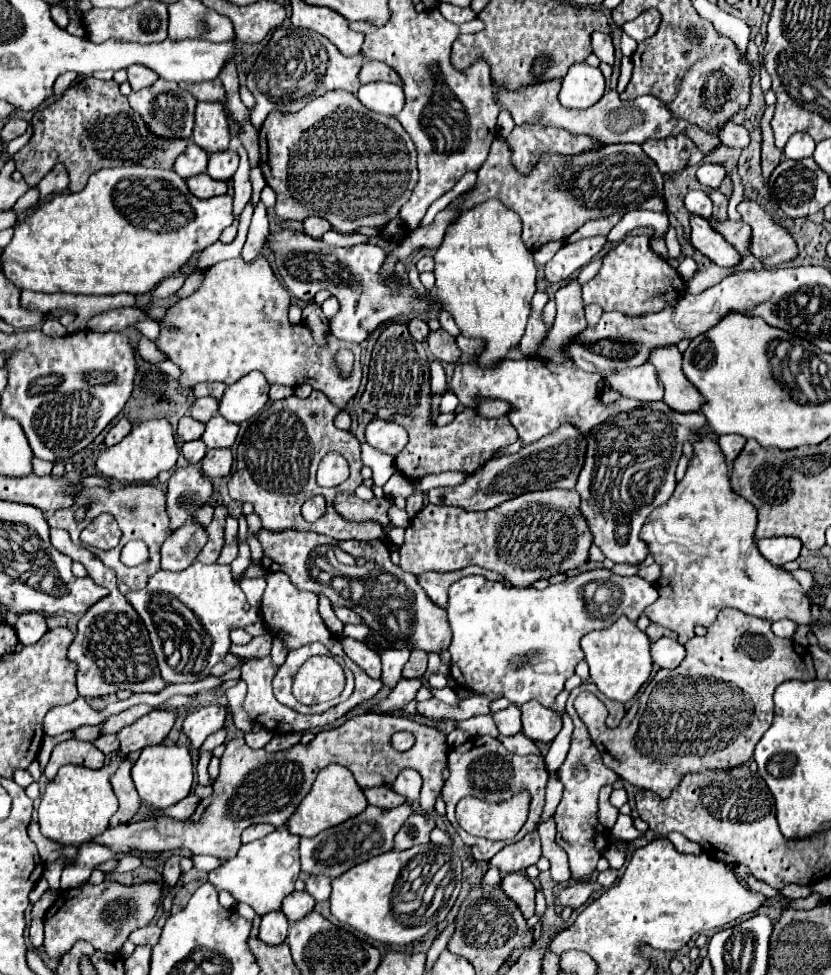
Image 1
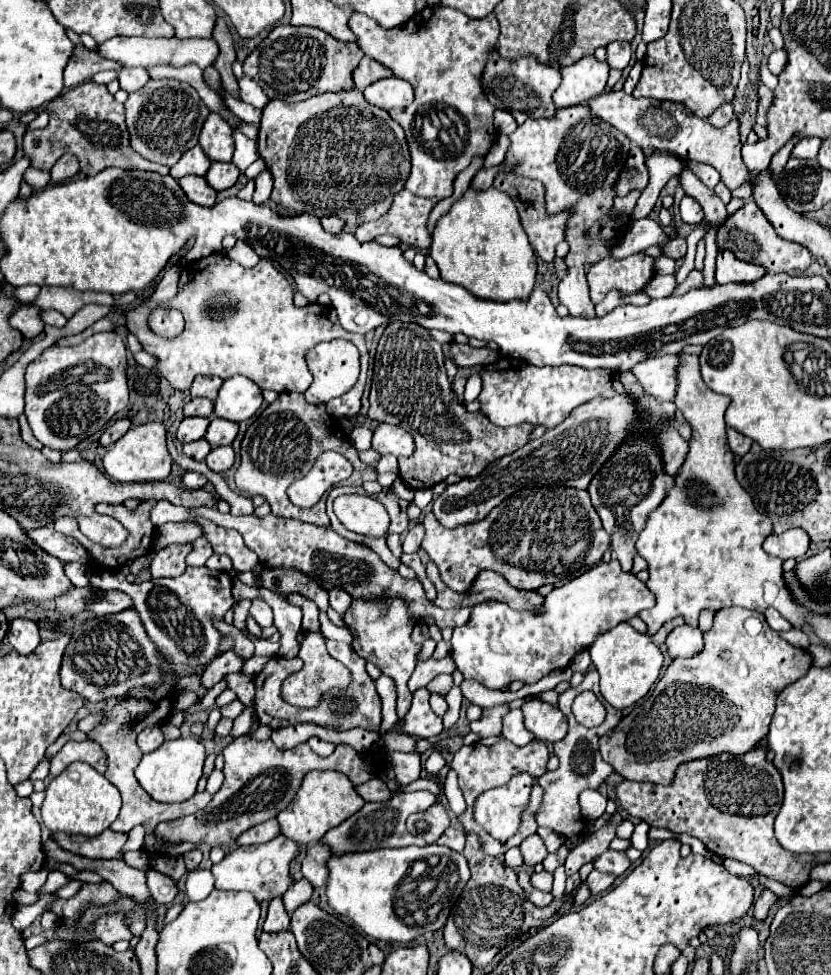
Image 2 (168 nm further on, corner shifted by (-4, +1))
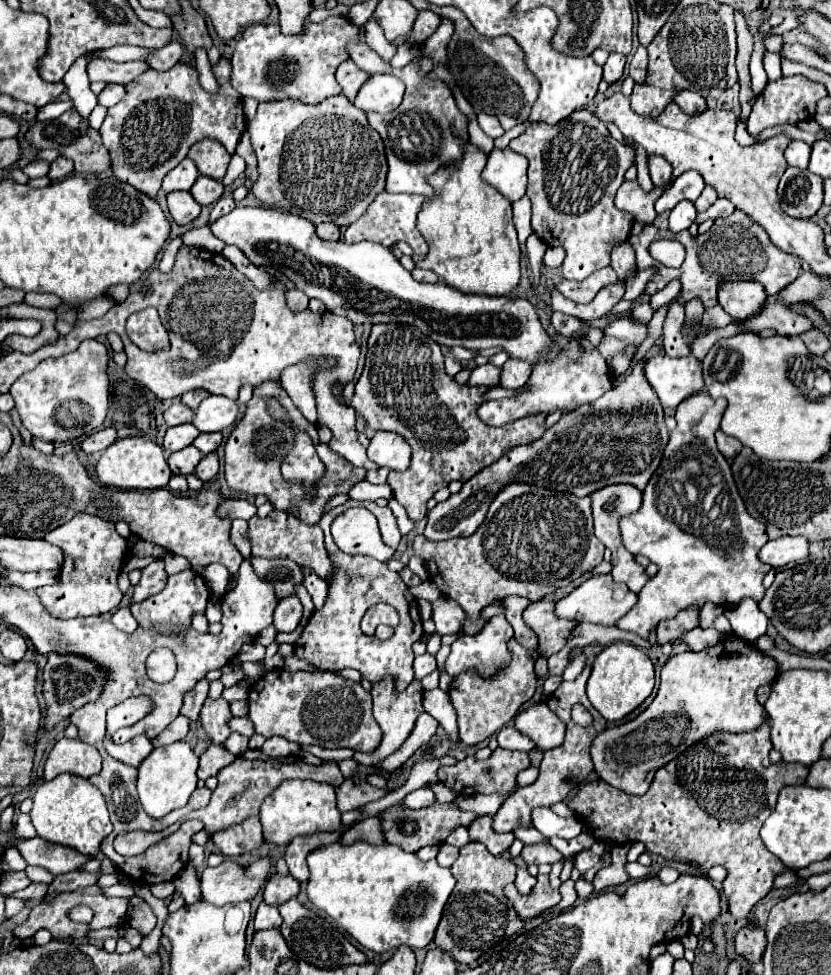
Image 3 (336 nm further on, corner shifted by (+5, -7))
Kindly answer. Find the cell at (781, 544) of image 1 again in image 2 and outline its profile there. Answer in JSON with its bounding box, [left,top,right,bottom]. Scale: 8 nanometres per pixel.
[764,529,810,559]

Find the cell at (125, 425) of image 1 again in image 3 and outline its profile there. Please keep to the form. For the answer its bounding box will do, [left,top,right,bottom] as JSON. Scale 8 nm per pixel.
[81,427,117,453]

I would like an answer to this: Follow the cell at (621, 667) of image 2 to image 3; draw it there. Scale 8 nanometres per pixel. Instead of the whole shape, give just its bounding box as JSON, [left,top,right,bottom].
[587,643,655,723]

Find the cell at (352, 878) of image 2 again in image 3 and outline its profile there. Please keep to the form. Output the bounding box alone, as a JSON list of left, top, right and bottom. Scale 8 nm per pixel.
[307,841,455,953]

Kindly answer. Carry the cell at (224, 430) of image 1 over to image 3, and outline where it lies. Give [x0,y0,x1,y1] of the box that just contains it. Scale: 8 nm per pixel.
[193,433,223,455]

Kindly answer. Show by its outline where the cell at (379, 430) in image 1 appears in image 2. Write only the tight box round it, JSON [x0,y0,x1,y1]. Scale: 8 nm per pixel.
[372,423,414,457]

